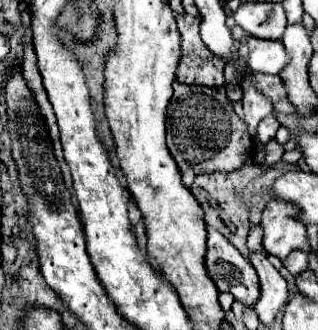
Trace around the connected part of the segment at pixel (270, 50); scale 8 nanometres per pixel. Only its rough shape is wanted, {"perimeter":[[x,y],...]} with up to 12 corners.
{"perimeter":[[251,37],[247,65],[253,73],[279,73],[287,65],[281,41]]}

